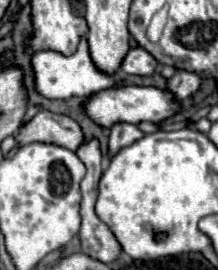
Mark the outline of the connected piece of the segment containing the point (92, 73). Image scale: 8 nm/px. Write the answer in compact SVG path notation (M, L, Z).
M82 38L82 42L78 44L78 50L72 56L62 56L58 52L46 50L46 52L38 52L32 56L32 70L34 70L34 82L36 82L36 92L44 98L50 100L58 100L58 98L72 98L72 96L80 96L80 98L88 98L100 90L112 88L118 80L118 76L106 76L102 74L88 52L88 42L86 38Z

